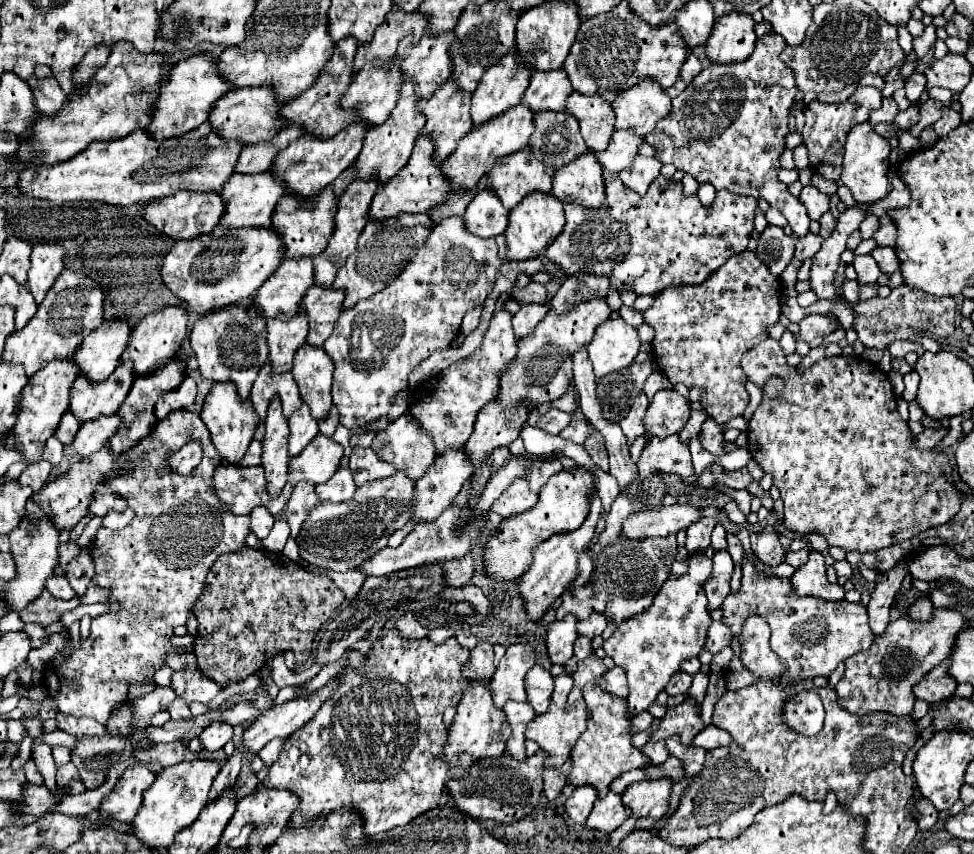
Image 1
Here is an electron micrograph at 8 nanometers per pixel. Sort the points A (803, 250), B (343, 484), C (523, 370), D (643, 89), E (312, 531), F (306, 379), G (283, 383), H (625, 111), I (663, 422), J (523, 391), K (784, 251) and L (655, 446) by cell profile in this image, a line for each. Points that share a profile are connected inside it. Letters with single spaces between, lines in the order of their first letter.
A
B
C J
D H
E
F
G
I
K
L

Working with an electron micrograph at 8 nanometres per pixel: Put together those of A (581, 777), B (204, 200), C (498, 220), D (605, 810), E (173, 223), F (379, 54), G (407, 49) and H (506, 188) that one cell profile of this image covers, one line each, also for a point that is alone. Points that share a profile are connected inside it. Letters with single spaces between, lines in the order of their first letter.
A
B E
C
D
F
G
H

